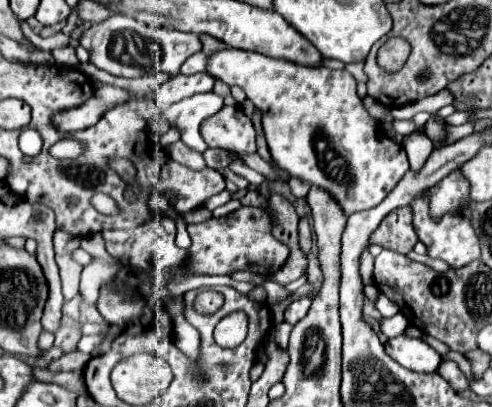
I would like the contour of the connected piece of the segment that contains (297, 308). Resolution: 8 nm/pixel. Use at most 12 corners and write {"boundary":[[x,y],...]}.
{"boundary":[[309,299],[293,301],[287,307],[287,323],[295,325],[309,311]]}

